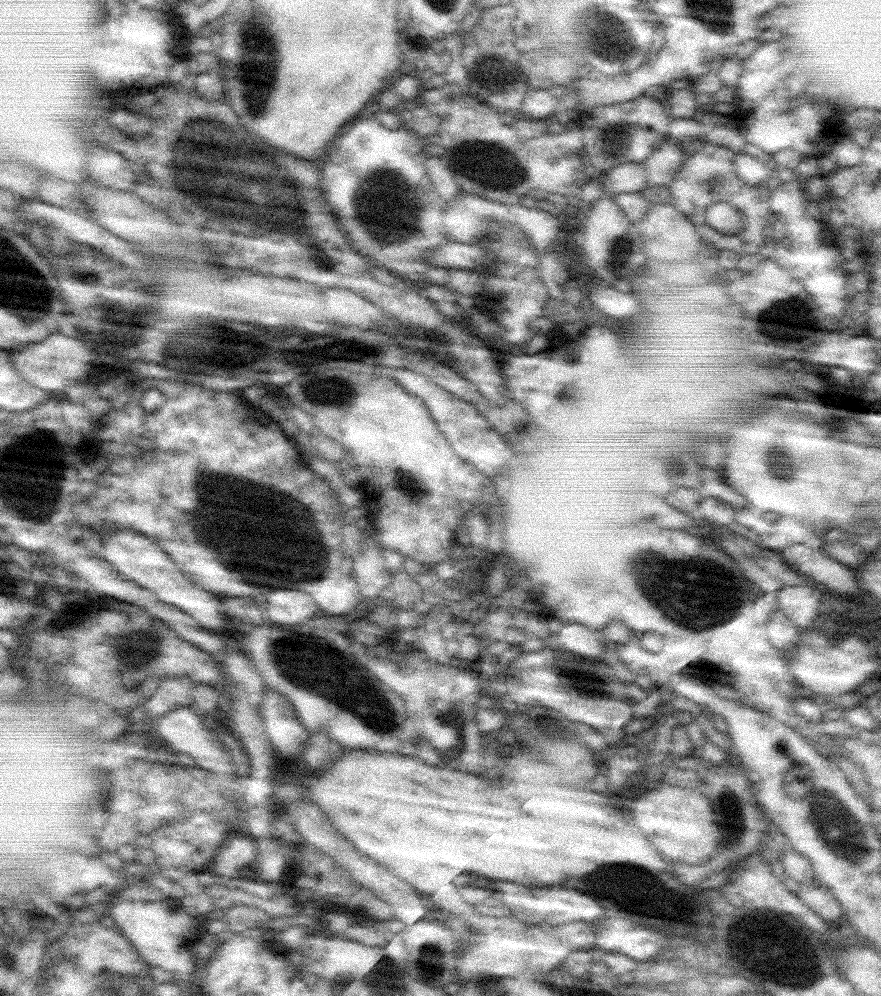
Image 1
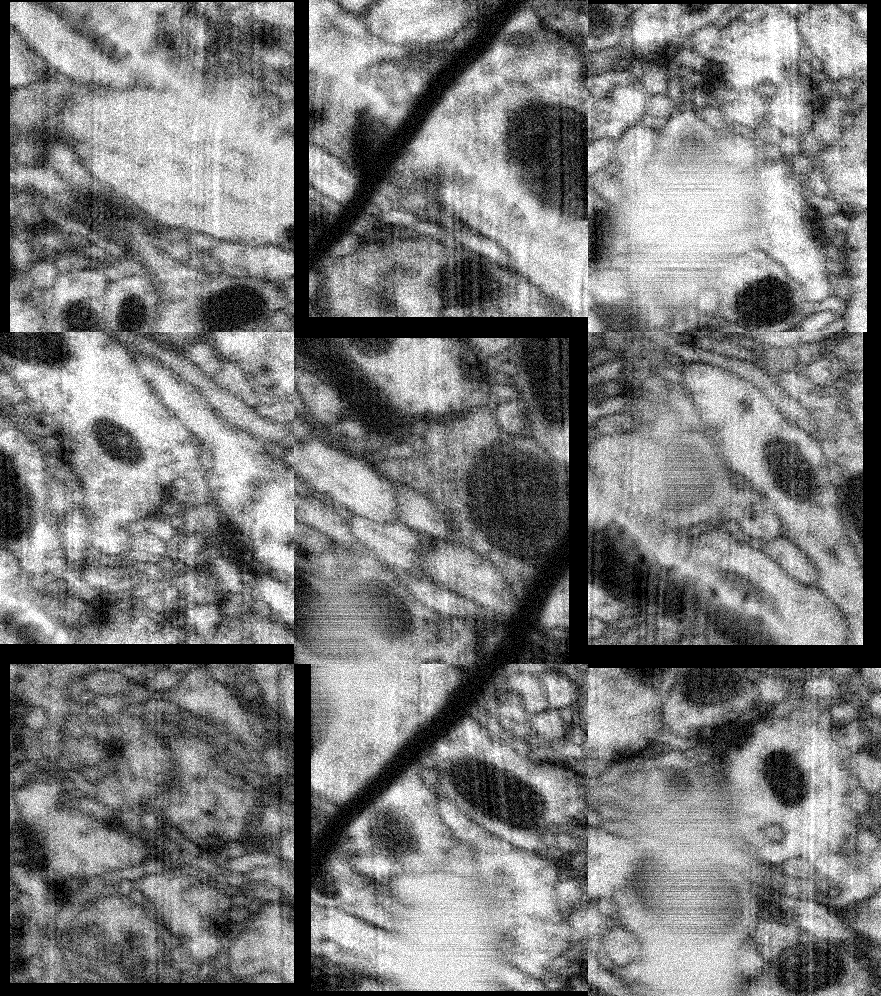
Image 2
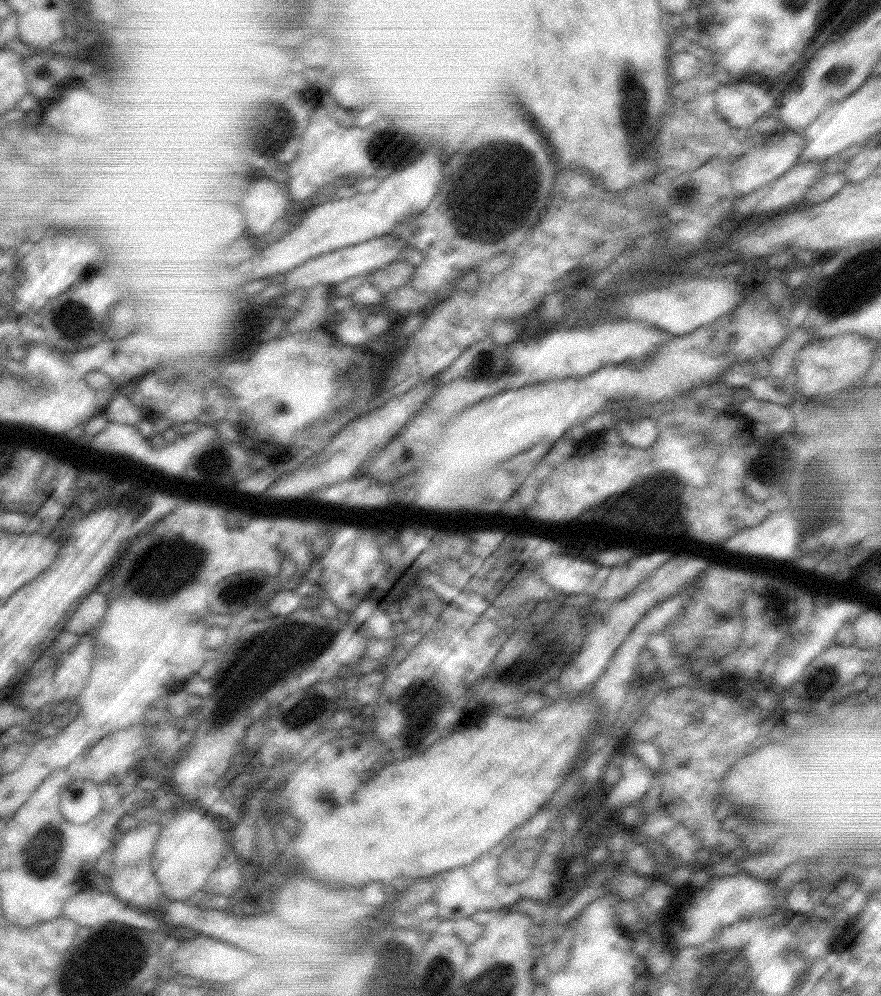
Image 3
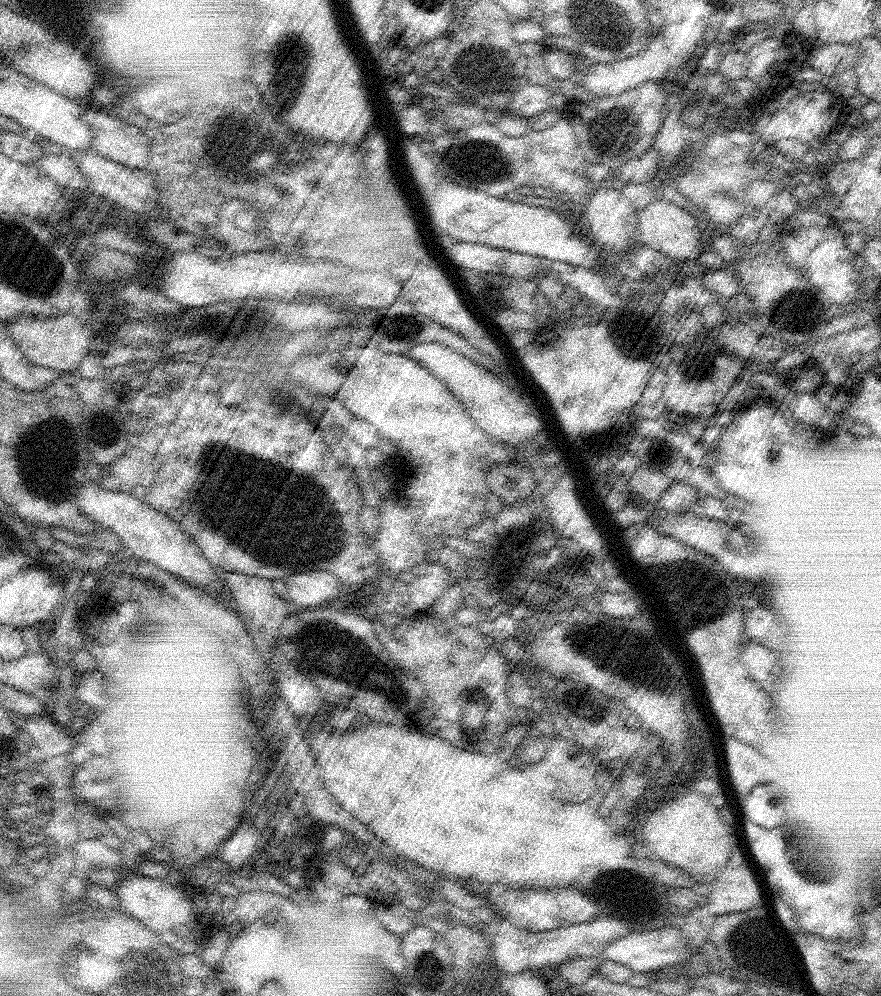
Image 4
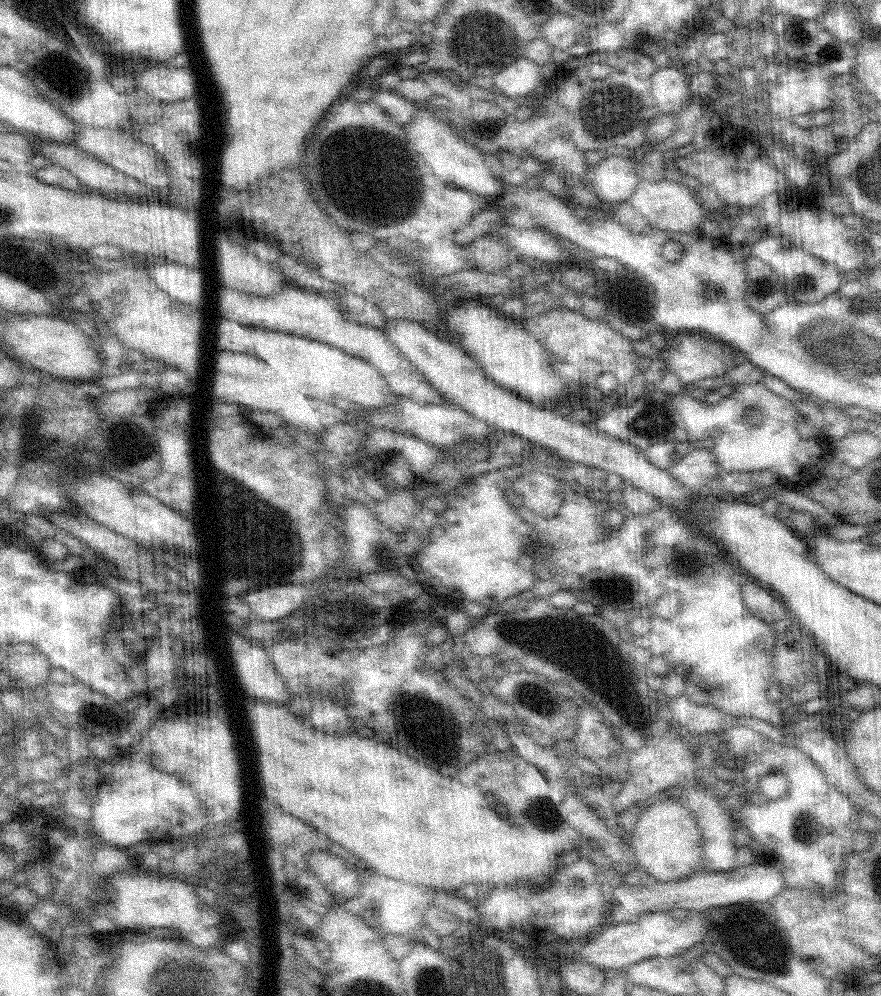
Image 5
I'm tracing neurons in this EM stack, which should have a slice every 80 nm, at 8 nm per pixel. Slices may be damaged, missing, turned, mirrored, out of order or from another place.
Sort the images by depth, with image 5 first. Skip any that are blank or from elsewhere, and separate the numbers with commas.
5, 3, 4, 1, 2

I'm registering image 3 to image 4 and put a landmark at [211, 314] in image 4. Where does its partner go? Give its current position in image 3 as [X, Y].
[662, 347]

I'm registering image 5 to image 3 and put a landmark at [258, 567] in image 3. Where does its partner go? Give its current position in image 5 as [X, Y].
[587, 567]

